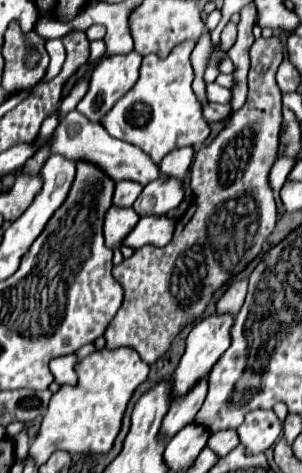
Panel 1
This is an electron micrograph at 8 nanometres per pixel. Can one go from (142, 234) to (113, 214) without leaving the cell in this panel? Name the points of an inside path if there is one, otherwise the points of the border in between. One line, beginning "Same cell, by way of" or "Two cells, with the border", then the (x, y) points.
Two cells, with the border (122, 246), (121, 243), (123, 242), (123, 239), (127, 237), (127, 235), (131, 233), (131, 231), (135, 228), (136, 222), (139, 222), (140, 217)

